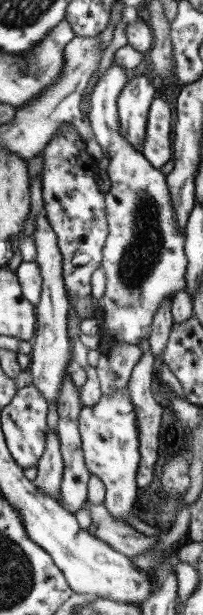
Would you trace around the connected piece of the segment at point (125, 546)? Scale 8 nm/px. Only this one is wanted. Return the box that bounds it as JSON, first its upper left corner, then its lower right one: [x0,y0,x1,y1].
[83,500,158,557]

